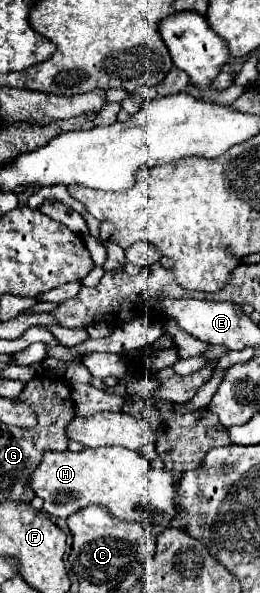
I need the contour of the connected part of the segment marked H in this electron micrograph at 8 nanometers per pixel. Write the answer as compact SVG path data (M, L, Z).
M105 446L105 448L83 448L81 452L45 452L37 470L31 474L31 486L35 496L43 498L43 512L55 518L67 518L89 504L97 504L107 508L113 516L121 520L135 520L141 524L149 524L157 532L167 526L175 526L175 490L177 484L173 482L171 472L167 470L153 470L149 462L135 450L127 450L121 446Z

